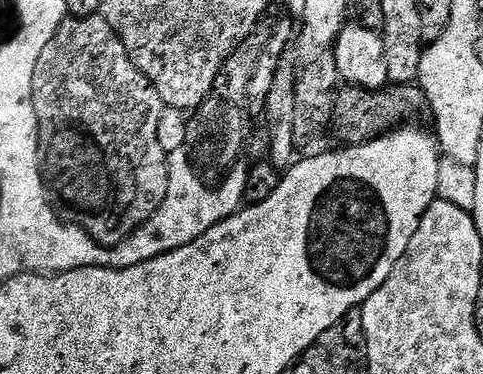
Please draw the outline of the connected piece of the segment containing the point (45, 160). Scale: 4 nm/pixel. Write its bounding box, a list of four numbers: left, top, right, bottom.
[32,16,170,246]

